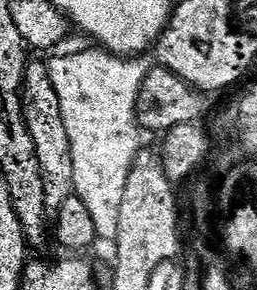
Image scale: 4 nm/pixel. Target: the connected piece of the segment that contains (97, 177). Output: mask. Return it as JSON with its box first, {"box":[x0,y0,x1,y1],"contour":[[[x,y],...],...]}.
{"box":[49,48,152,239],"contour":[[[94,48],[98,50],[78,50],[75,54],[62,54],[59,58],[49,59],[50,79],[52,86],[60,96],[60,112],[64,116],[64,128],[68,128],[68,140],[72,144],[72,172],[74,173],[74,193],[80,200],[84,200],[84,205],[88,207],[88,212],[92,212],[92,221],[96,223],[96,232],[99,239],[117,239],[120,228],[120,204],[124,204],[124,188],[128,185],[128,176],[134,167],[134,161],[140,149],[138,134],[140,127],[138,124],[138,93],[146,79],[146,73],[152,68],[152,62],[146,56],[123,56],[112,54],[105,48]]]}

